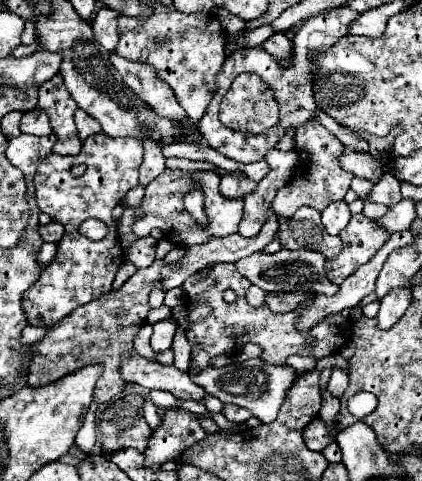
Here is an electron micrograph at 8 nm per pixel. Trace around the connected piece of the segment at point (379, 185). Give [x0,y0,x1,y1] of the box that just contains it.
[370,174,400,206]

